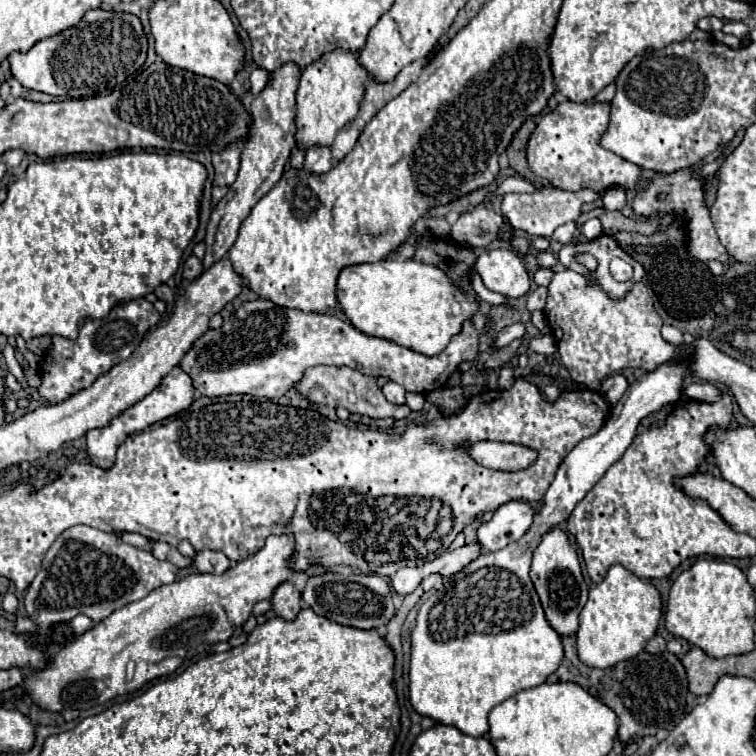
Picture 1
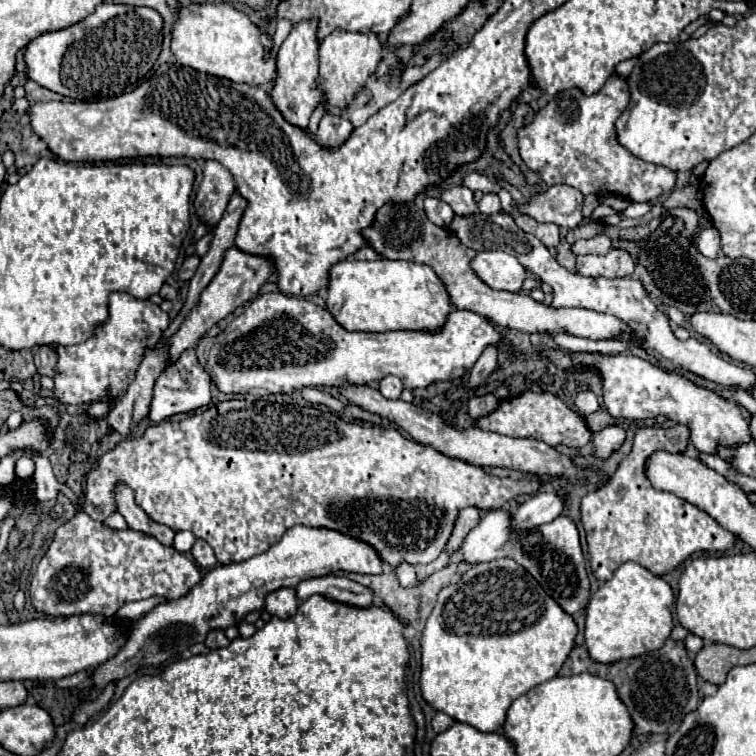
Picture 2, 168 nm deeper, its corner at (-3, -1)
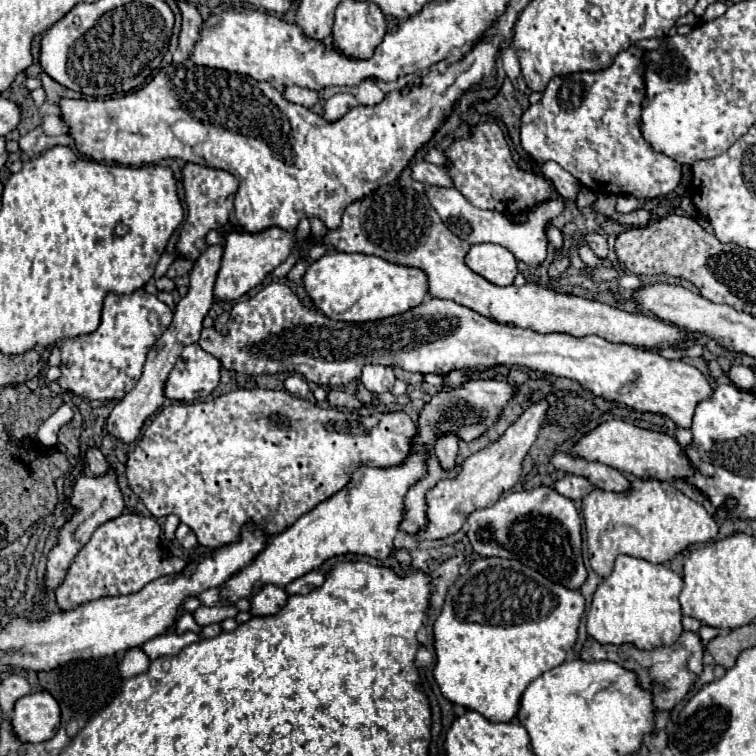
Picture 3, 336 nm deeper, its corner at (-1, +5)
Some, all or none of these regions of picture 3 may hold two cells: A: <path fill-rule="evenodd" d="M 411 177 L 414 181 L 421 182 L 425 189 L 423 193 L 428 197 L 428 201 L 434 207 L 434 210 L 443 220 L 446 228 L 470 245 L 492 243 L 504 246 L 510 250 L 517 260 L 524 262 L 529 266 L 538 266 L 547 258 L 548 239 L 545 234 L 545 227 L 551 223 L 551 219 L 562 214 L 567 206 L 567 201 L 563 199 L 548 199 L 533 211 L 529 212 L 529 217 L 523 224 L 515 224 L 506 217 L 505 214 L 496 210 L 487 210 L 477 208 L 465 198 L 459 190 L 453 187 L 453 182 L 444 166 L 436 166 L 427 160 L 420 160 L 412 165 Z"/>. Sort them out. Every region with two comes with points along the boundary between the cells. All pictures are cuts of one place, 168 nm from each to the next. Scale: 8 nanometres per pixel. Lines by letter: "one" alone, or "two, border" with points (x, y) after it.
A: two, border (425, 186), (439, 186), (452, 187)

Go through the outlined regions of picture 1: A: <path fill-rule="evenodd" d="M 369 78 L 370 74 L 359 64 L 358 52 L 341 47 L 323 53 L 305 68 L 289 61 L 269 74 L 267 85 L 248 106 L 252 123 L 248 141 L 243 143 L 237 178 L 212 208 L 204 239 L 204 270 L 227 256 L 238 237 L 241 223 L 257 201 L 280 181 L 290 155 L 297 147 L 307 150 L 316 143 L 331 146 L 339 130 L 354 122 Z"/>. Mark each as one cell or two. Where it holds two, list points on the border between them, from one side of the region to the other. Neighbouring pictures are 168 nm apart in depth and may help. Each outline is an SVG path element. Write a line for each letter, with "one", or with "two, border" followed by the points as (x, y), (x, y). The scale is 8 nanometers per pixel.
A: two, border (302, 68), (295, 94), (294, 122), (296, 127), (295, 144), (297, 146)

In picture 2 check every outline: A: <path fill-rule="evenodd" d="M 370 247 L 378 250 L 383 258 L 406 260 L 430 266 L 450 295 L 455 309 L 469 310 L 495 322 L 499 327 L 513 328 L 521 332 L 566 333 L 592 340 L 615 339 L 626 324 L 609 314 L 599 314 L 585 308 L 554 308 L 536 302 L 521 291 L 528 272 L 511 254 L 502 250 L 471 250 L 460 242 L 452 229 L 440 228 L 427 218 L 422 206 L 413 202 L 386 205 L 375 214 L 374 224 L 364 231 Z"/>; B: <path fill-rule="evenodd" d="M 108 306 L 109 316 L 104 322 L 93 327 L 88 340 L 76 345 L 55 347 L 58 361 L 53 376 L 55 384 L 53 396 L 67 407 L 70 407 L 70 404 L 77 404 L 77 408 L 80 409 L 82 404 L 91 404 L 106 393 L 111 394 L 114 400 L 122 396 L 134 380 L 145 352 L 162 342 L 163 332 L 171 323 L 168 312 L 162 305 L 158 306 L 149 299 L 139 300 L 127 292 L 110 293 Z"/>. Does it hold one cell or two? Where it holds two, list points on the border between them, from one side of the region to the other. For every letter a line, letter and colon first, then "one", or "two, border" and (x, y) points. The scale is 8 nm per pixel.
A: two, border (476, 253), (470, 262), (470, 267), (486, 284), (494, 289), (520, 291)
B: one

